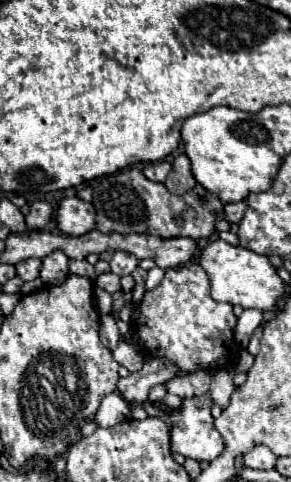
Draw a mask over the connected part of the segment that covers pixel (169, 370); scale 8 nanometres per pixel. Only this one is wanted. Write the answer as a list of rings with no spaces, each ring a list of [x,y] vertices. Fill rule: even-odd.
[[[146,357],[144,367],[118,381],[118,391],[126,401],[146,401],[152,387],[166,383],[178,375],[178,367],[170,359]]]

